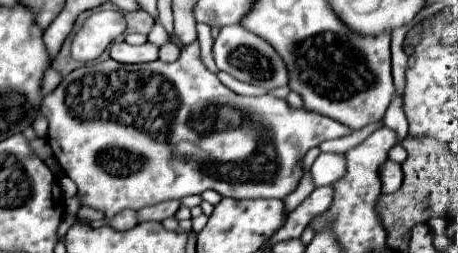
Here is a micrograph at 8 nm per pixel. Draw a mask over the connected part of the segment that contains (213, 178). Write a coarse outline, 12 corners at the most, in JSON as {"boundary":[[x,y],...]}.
{"boundary":[[201,63],[83,65],[43,99],[81,203],[283,199],[353,133]]}

